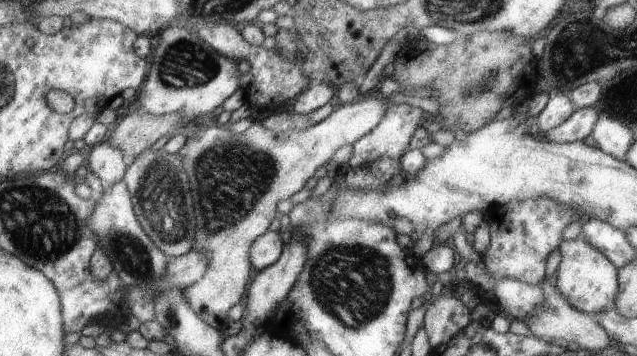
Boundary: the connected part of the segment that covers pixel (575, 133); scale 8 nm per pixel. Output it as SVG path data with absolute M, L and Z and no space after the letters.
M591 106L575 108L559 125L543 132L544 139L559 143L571 143L590 135L597 111Z

